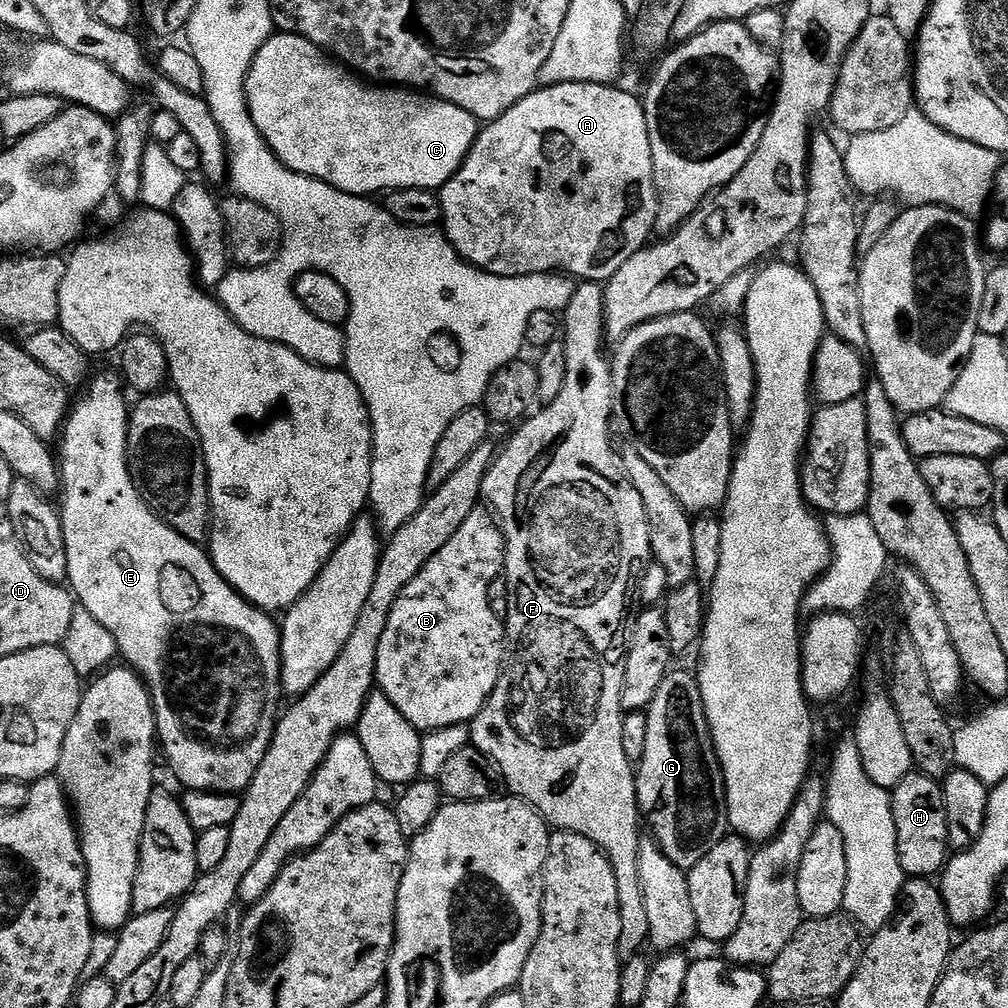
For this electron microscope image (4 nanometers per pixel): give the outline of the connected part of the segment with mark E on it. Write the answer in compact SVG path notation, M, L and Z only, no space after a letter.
M100 372L91 377L90 383L87 385L88 393L81 398L80 401L71 405L70 411L64 421L63 429L58 437L58 445L60 444L60 452L58 448L58 467L60 469L60 487L58 499L60 509L60 521L62 522L62 530L66 538L66 562L68 563L68 578L67 583L70 585L71 591L74 593L75 599L78 601L79 607L90 610L90 614L94 614L94 618L98 618L98 622L102 622L110 634L114 634L116 639L116 646L121 657L125 656L127 665L132 668L134 672L143 680L144 684L148 687L148 693L152 695L152 709L156 715L156 734L158 737L159 747L164 747L164 756L168 759L168 764L172 767L172 772L181 780L185 785L183 786L188 790L197 790L199 792L230 792L233 794L243 793L248 784L254 778L254 774L258 770L258 766L262 766L262 758L266 758L266 750L270 746L272 736L276 732L276 722L278 713L281 711L280 700L282 701L282 689L280 687L280 628L278 627L271 615L265 612L263 608L257 608L244 596L239 596L235 590L222 578L222 574L218 574L218 570L212 565L212 557L208 555L207 551L197 541L188 540L181 534L175 532L172 527L164 523L157 513L153 512L151 504L144 499L140 494L140 489L136 487L135 482L132 481L132 471L128 469L128 417L130 415L129 401L124 401L124 396L120 393L120 384L122 388L122 380L119 375L116 376L112 372Z

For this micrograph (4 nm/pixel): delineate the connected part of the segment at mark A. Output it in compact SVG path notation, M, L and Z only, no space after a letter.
M555 84L549 88L537 87L536 91L522 98L510 110L506 110L506 114L485 123L479 129L474 146L462 166L439 188L438 195L444 235L456 248L456 253L475 268L495 276L529 276L559 270L580 282L607 282L616 273L618 266L626 262L626 258L630 258L639 248L649 243L656 226L654 166L641 97L623 92L620 86L606 84Z

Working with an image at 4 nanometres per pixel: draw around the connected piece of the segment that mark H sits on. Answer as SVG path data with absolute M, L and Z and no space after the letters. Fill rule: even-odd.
M919 770L909 771L891 789L894 830L898 838L898 862L912 878L932 878L950 859L946 830L946 802L941 781Z

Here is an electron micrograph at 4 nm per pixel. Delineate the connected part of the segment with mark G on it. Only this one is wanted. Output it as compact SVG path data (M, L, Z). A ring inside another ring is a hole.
M669 671L646 709L644 753L635 769L636 803L647 827L652 827L651 837L685 870L711 850L715 828L720 834L729 831L724 775L710 751L711 742L699 679L693 673Z

